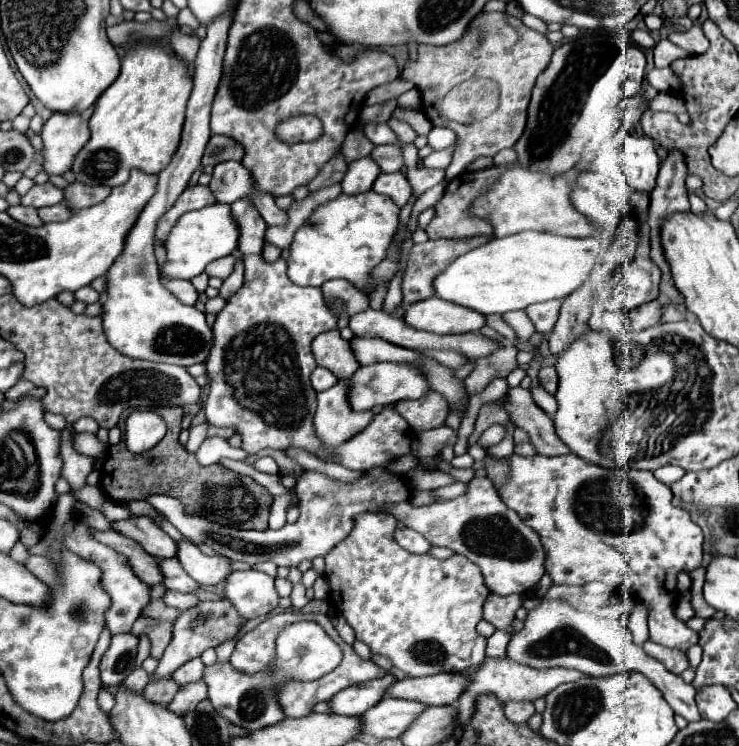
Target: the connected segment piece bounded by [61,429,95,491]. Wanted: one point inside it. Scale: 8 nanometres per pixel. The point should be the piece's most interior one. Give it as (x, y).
(76, 468)

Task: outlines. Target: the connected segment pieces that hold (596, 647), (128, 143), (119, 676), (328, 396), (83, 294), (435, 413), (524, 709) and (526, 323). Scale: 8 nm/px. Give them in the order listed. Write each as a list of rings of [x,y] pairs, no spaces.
[[[541,599],[541,605],[529,611],[525,627],[511,637],[507,657],[531,667],[571,667],[593,677],[641,671],[661,689],[665,701],[677,715],[687,721],[701,721],[701,713],[695,705],[697,691],[693,685],[685,683],[679,675],[669,673],[663,665],[659,665],[659,661],[651,661],[651,657],[633,643],[629,629],[621,627],[619,621],[601,621],[601,617],[577,611],[565,601]]]
[[[135,43],[121,61],[121,75],[97,99],[89,119],[91,139],[79,151],[73,173],[85,185],[117,187],[129,179],[131,169],[159,173],[179,147],[185,105],[193,91],[187,65],[157,43]]]
[[[119,633],[111,637],[111,645],[101,657],[101,681],[107,687],[123,683],[123,679],[137,667],[137,645],[139,637],[133,633]]]
[[[339,379],[335,387],[317,393],[315,429],[327,447],[351,439],[373,419],[371,411],[355,411],[347,397],[347,379]]]
[[[87,285],[87,287],[79,289],[79,291],[75,293],[75,297],[77,297],[77,299],[81,299],[81,301],[85,301],[85,303],[95,303],[95,301],[99,301],[99,299],[101,299],[101,295],[99,295],[91,285]]]
[[[433,391],[417,401],[401,401],[395,405],[395,409],[403,415],[403,419],[407,419],[411,429],[421,433],[443,425],[449,405],[441,393]]]
[[[507,701],[505,715],[513,723],[525,723],[535,713],[535,707],[531,701]]]
[[[525,311],[505,313],[503,319],[517,331],[517,337],[519,337],[519,339],[529,339],[529,337],[535,333],[535,327],[533,327],[533,323],[531,323],[531,319],[527,317]]]

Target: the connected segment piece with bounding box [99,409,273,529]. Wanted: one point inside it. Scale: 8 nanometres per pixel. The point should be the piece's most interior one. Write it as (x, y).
(214, 492)

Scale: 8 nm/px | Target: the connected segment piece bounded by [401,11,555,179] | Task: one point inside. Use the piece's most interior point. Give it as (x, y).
(497, 46)

